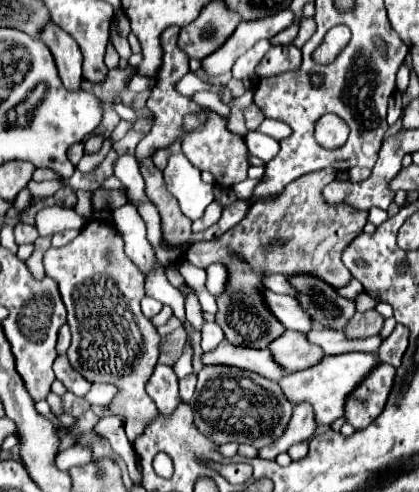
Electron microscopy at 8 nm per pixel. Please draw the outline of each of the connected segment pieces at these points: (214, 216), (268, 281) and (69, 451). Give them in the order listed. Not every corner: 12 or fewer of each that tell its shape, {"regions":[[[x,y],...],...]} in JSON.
{"regions":[[[217,201],[205,209],[203,217],[192,222],[193,232],[217,222],[221,207]],[[263,275],[263,285],[275,293],[293,295],[283,275]],[[77,441],[57,455],[57,467],[69,471],[91,463],[93,447]]]}

